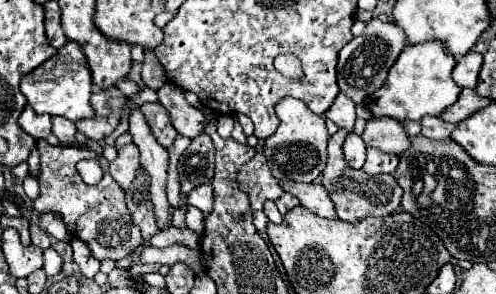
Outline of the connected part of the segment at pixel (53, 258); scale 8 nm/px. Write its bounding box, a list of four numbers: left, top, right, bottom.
[44,247,62,277]

